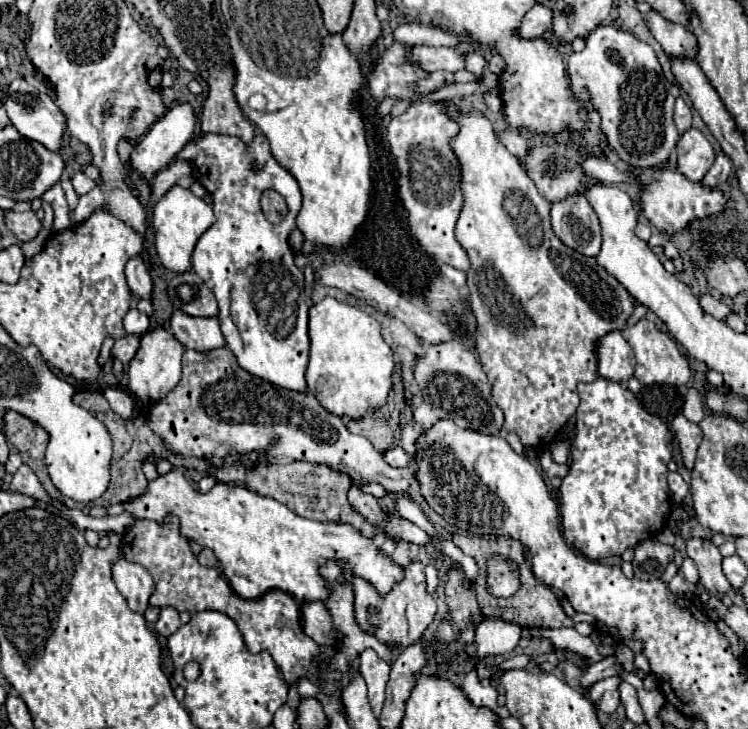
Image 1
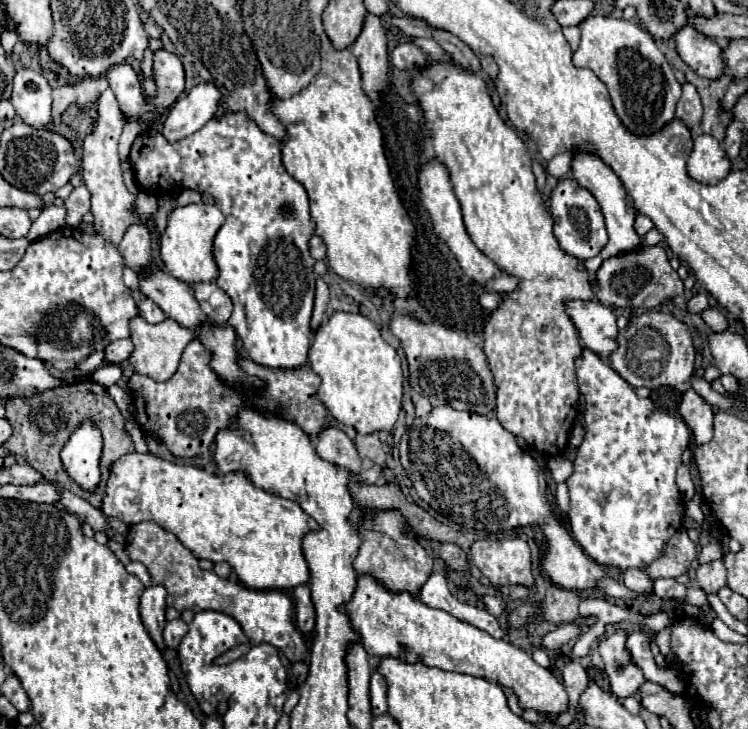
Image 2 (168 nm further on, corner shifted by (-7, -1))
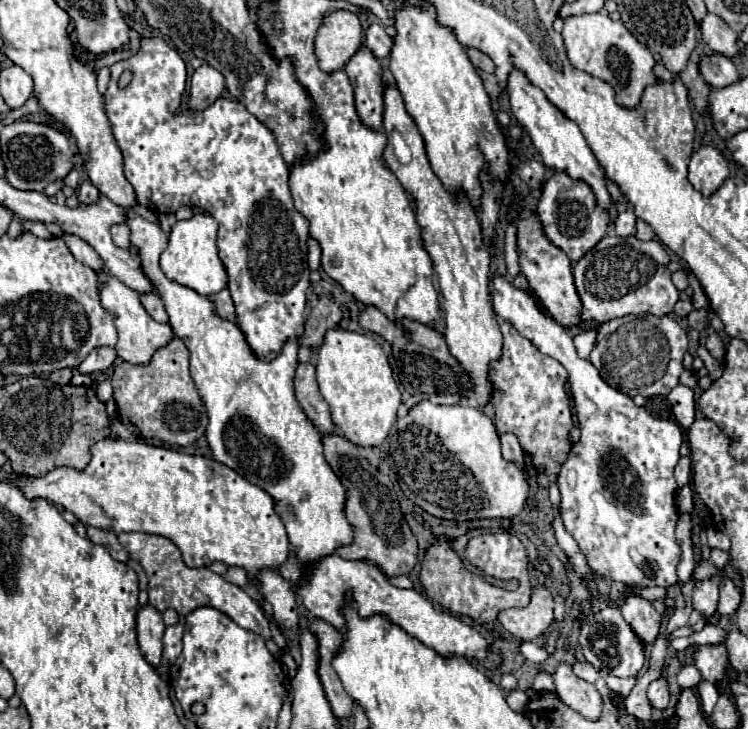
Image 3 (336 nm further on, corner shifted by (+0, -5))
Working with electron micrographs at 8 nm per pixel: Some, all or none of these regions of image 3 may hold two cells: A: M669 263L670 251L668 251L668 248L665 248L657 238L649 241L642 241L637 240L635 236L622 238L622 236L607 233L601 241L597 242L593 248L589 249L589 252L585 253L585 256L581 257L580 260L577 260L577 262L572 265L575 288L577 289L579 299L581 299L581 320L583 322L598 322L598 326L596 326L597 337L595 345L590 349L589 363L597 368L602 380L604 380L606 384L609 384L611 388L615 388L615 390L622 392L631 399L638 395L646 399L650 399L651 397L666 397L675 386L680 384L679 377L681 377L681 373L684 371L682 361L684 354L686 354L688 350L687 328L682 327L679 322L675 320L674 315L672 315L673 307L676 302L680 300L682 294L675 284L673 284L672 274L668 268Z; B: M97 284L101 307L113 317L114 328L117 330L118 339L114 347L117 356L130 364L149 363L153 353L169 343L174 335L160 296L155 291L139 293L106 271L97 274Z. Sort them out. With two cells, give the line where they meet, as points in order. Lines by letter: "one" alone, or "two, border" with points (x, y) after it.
A: two, border (671, 315), (659, 316), (651, 313), (637, 315), (630, 313), (598, 323)
B: two, border (140, 293), (140, 303), (144, 309), (155, 320), (167, 323)

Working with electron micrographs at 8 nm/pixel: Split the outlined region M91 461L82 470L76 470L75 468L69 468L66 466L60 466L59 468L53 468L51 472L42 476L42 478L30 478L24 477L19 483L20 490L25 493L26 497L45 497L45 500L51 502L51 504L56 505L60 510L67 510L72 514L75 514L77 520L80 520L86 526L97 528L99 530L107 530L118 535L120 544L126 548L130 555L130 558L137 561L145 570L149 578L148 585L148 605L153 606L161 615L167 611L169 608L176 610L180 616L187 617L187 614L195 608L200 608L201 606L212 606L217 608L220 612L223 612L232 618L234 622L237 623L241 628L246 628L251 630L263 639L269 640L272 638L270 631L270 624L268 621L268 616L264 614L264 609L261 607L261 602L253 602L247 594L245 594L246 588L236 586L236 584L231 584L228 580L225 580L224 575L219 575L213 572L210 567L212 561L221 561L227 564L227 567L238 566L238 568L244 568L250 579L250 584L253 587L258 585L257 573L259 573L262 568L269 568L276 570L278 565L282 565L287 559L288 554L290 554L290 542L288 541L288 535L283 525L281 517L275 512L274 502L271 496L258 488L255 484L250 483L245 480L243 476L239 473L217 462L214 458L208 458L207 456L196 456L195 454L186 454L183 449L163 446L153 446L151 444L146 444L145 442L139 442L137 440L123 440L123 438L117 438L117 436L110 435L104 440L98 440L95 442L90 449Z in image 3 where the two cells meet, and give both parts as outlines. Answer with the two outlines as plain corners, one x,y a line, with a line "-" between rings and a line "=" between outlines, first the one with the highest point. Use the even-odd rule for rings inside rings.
113,435
95,442
90,455
91,461
82,470
60,466
42,478
24,477
19,483
20,490
26,497
45,497
60,510
75,514
86,526
116,535
143,532
164,536
179,548
188,568
210,567
212,561
244,568
253,587
258,585
257,573
262,568
276,570
290,554
287,531
275,512
271,496
213,457
186,454
183,449
123,440
=
129,532
118,535
120,544
126,548
130,558
137,561
145,570
149,578
148,605
153,606
161,615
169,608
176,610
180,616
187,614
201,606
212,606
232,618
241,628
251,630
263,639
272,638
268,616
264,614
261,602
253,602
247,594
246,588
231,584
225,580
224,575
219,575
211,567
188,568
183,562
181,551
171,540
164,536
147,534
143,532

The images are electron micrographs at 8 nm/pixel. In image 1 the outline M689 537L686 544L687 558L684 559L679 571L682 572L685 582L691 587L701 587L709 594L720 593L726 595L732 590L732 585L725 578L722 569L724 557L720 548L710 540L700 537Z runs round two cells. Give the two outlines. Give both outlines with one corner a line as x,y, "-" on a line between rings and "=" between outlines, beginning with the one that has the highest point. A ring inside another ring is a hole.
689,537
686,544
687,556
695,562
700,577
699,587
709,594
720,593
726,595
732,590
732,585
725,578
722,569
724,557
721,556
720,548
710,540
700,537
=
687,556
687,558
684,559
679,571
682,572
685,582
688,582
691,587
695,588
694,585
696,585
696,588
699,587
700,577
698,573
698,567
693,559

